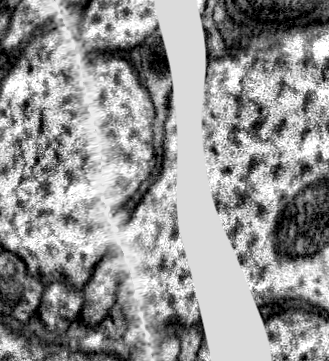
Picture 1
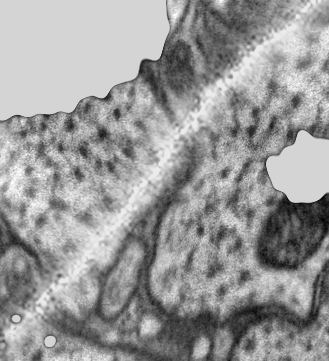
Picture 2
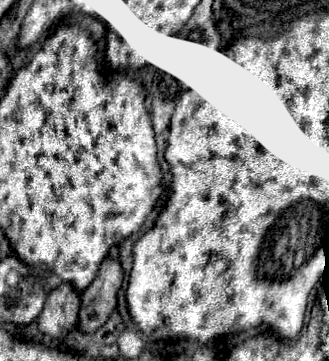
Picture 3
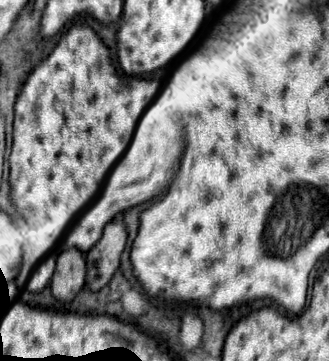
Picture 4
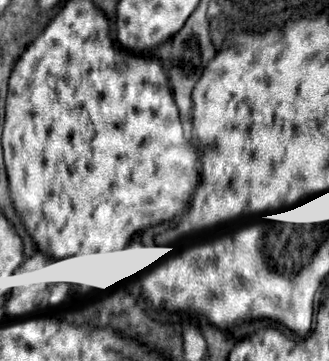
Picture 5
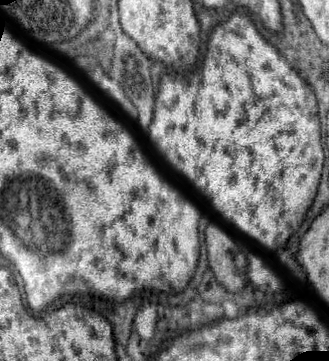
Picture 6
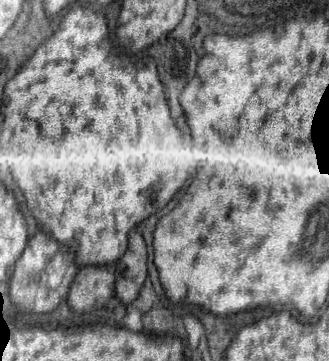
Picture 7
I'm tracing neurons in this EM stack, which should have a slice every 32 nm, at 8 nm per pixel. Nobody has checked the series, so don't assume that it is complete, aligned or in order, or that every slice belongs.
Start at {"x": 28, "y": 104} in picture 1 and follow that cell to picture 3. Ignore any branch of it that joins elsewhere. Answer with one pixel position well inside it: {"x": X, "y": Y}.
{"x": 72, "y": 172}

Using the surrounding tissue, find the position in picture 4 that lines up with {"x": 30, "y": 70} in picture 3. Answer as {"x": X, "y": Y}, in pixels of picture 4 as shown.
{"x": 47, "y": 66}

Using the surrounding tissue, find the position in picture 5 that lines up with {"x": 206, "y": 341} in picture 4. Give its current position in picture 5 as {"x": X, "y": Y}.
{"x": 208, "y": 360}

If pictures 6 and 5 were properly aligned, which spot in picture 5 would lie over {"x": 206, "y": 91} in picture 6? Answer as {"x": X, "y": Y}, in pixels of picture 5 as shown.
{"x": 111, "y": 72}

